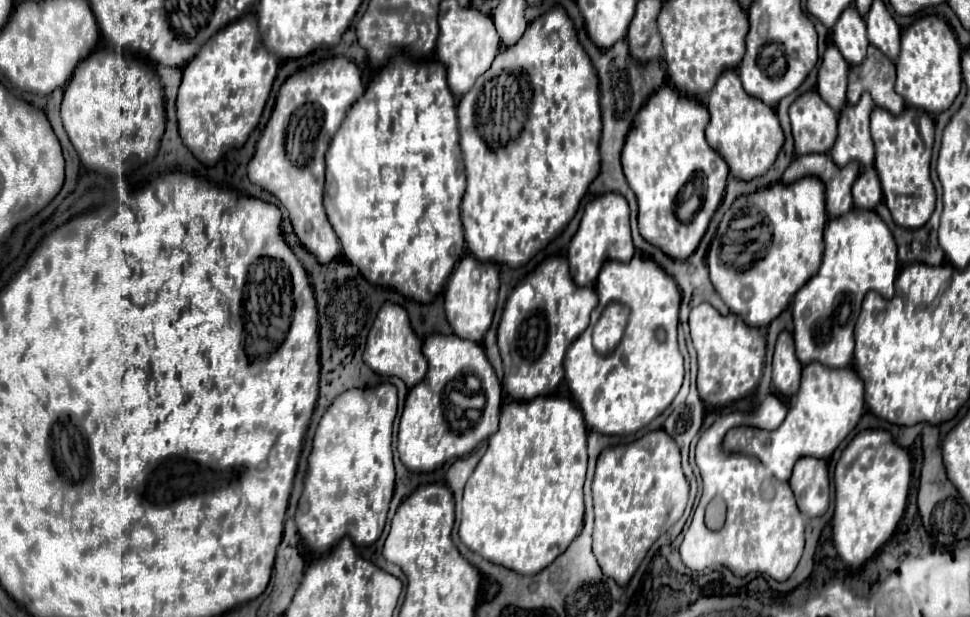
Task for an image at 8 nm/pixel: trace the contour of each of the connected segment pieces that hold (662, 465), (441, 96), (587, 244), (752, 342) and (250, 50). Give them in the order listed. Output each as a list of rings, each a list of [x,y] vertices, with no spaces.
[[[663,429],[647,433],[633,445],[609,447],[599,455],[593,481],[593,553],[605,575],[621,587],[629,583],[649,547],[683,515],[689,495],[687,487],[679,447]]]
[[[397,53],[391,57],[391,61],[377,73],[377,79],[373,79],[361,99],[357,99],[345,113],[345,119],[335,133],[331,147],[325,155],[327,165],[327,185],[325,185],[325,211],[329,215],[329,221],[341,241],[343,257],[349,259],[355,267],[359,267],[361,275],[369,279],[373,285],[385,285],[395,287],[399,293],[403,293],[409,299],[415,299],[419,303],[431,303],[435,295],[445,287],[449,279],[449,271],[453,271],[457,259],[463,255],[463,227],[461,227],[461,201],[465,195],[465,165],[459,145],[459,131],[457,131],[457,109],[455,109],[455,97],[449,91],[449,85],[445,83],[445,65],[439,63],[437,67],[431,67],[431,63],[419,63],[413,61],[405,53]]]
[[[605,193],[595,199],[591,199],[585,205],[583,219],[579,223],[577,233],[573,235],[567,251],[569,259],[569,271],[573,281],[579,287],[593,285],[599,269],[605,259],[617,259],[617,261],[629,261],[635,253],[633,241],[631,241],[631,229],[629,229],[629,205],[623,195],[617,193]]]
[[[701,303],[691,311],[689,327],[697,351],[697,389],[703,403],[725,405],[757,389],[765,361],[765,337],[761,329],[749,327],[739,315],[721,315],[709,303]]]
[[[247,13],[217,31],[217,35],[183,65],[183,81],[177,95],[179,133],[189,151],[205,165],[217,163],[225,149],[241,147],[261,119],[279,69],[279,59],[259,43],[257,19]]]

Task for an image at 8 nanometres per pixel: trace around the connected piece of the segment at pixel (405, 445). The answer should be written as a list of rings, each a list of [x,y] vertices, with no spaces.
[[[429,335],[423,341],[423,355],[429,361],[429,371],[421,383],[409,389],[397,433],[397,451],[409,471],[435,471],[445,461],[471,453],[485,437],[497,431],[501,411],[501,383],[479,343],[457,335]]]

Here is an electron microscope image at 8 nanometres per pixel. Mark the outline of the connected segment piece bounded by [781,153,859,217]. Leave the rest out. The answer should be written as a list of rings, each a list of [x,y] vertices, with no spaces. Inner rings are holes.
[[[827,153],[799,155],[787,167],[783,183],[793,183],[805,175],[819,177],[827,187],[827,211],[831,217],[845,215],[853,209],[851,187],[859,175],[859,163],[851,161],[845,167],[837,167]]]

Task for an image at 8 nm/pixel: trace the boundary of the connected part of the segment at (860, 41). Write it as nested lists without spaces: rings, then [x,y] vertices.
[[[853,3],[837,19],[833,27],[833,41],[845,61],[849,61],[851,65],[857,65],[861,63],[861,59],[865,59],[865,51],[869,47],[867,27]]]

